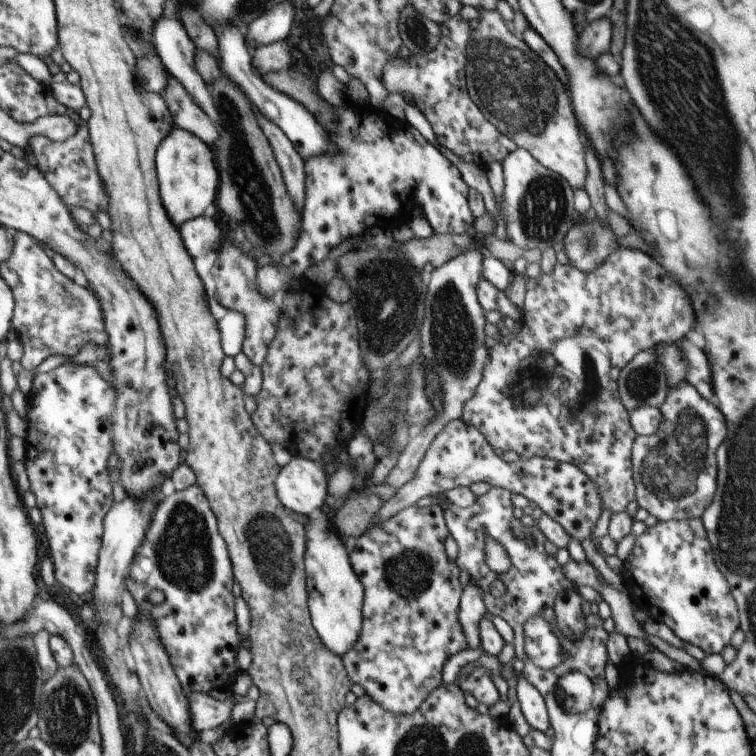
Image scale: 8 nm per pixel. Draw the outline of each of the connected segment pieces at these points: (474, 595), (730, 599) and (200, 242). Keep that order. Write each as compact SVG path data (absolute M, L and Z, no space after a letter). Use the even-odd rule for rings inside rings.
M469 582L463 590L459 604L459 621L467 642L468 648L481 648L479 624L484 619L487 608L483 601L485 590L473 582Z
M702 519L658 521L636 537L635 546L623 560L623 569L619 572L624 578L628 594L636 608L650 614L650 618L670 627L682 641L699 646L707 655L720 654L730 644L730 638L741 626L736 601L725 576L720 572L714 560L712 547Z
M212 214L187 220L179 227L181 228L182 240L185 240L185 247L194 258L219 251L223 233Z

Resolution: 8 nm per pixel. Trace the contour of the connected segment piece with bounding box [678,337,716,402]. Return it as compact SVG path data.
M684 337L678 342L681 353L687 361L687 375L685 380L710 402L715 402L715 394L712 384L712 373L704 350L698 348L690 341L690 337Z

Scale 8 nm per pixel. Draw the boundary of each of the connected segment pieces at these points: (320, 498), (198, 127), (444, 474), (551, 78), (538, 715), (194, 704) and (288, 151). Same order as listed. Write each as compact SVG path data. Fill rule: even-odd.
M293 457L285 467L281 467L275 480L275 489L278 498L287 509L308 517L310 512L318 510L325 503L329 494L324 466L323 461Z
M169 74L169 85L162 96L166 98L173 112L176 127L180 127L214 144L219 140L219 132L211 118L192 100L186 89Z
M460 418L441 428L422 457L414 478L403 484L393 498L383 503L370 527L385 522L402 509L416 505L424 496L442 495L454 487L469 487L474 483L488 483L492 487L502 487L511 493L522 494L560 524L571 538L580 541L591 537L591 530L603 510L597 486L581 468L548 457L532 457L529 460L520 459L513 464L507 463L496 456L486 437L475 426Z
M478 10L481 15L472 26L465 50L465 79L470 98L503 135L526 149L546 168L557 172L573 189L584 187L585 148L568 88L556 80L554 71L522 37L508 30L497 10Z
M518 678L516 692L527 723L532 729L545 733L551 728L551 722L544 697L526 678Z
M193 692L187 694L191 726L199 733L212 730L228 722L236 698L229 696L224 702L214 699L208 694Z
M254 108L254 112L256 112L256 118L258 118L266 138L270 140L270 144L274 148L274 156L276 156L276 160L280 164L282 174L284 174L284 182L290 198L293 200L297 211L301 214L307 195L306 190L304 190L304 162L298 156L298 152L294 150L288 136L278 126L274 126L270 120L262 118L256 108Z

